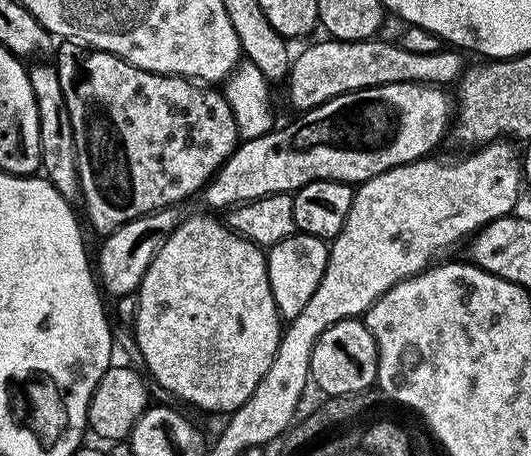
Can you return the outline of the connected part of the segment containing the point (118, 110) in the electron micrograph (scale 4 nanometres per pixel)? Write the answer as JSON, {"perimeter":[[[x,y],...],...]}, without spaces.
{"perimeter":[[[76,41],[59,44],[54,66],[68,102],[70,125],[74,125],[80,199],[93,229],[99,233],[112,231],[162,207],[177,205],[195,191],[203,192],[241,142],[234,113],[215,86],[201,85],[181,75],[159,75],[138,69],[108,51],[98,51]]]}

